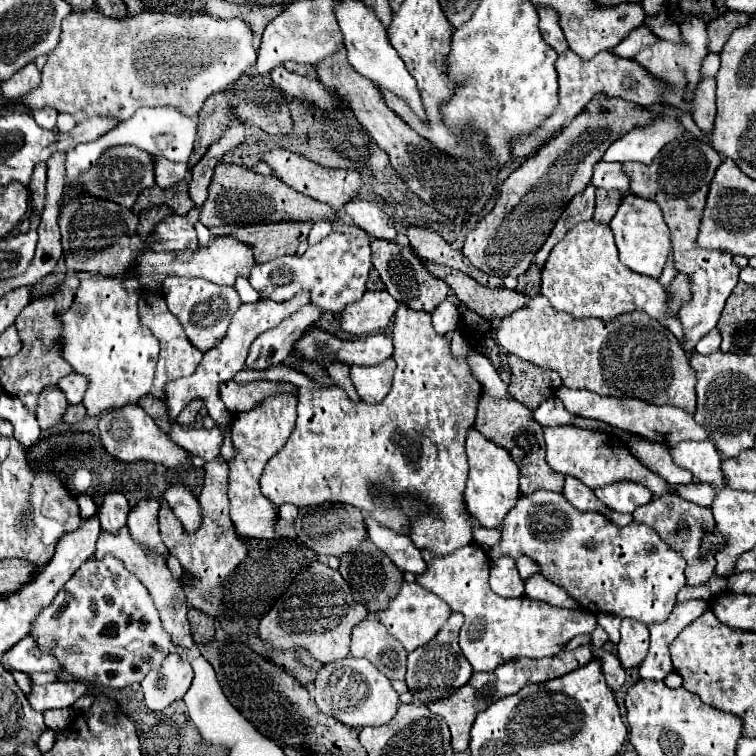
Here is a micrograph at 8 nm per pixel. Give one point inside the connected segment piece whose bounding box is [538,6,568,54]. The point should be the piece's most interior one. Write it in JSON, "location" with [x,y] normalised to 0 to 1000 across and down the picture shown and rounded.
{"location":[726,34]}

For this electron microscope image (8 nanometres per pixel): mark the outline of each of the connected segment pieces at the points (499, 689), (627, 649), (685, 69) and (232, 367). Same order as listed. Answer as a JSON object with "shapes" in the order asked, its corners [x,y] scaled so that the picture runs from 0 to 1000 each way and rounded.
{"shapes":[[[[791,828],[783,837],[780,852],[765,854],[759,862],[749,862],[749,865],[743,862],[743,865],[735,865],[730,870],[714,870],[714,873],[683,870],[683,873],[661,878],[661,884],[656,884],[651,889],[627,889],[624,897],[619,899],[619,905],[614,905],[614,910],[606,910],[598,921],[593,921],[593,926],[582,926],[577,931],[569,931],[566,937],[571,939],[571,944],[585,947],[590,952],[590,958],[593,958],[593,963],[598,968],[598,989],[603,995],[614,995],[614,992],[619,992],[622,963],[624,963],[624,955],[627,955],[627,950],[630,950],[632,942],[643,939],[651,929],[656,929],[656,926],[661,926],[667,921],[683,918],[688,910],[693,910],[701,902],[722,902],[722,899],[746,894],[746,892],[751,892],[751,889],[757,889],[757,886],[778,878],[786,870],[783,860],[796,857],[802,847],[804,847],[804,839]]],[[[825,817],[820,839],[823,841],[817,849],[817,870],[825,884],[839,884],[857,865],[857,847],[860,847],[857,828],[839,817]]],[[[910,24],[910,26],[899,29],[899,37],[902,37],[905,58],[889,58],[889,56],[873,53],[865,61],[849,66],[839,79],[847,82],[847,87],[852,87],[854,93],[860,93],[860,98],[865,98],[892,114],[892,124],[884,127],[881,138],[897,140],[902,146],[913,146],[915,122],[918,122],[921,111],[929,106],[926,103],[926,82],[937,71],[937,48],[934,48],[934,32],[926,24]]],[[[397,386],[392,389],[389,394],[378,397],[378,399],[360,399],[360,397],[341,397],[336,402],[320,402],[315,407],[315,413],[310,415],[304,431],[302,431],[302,439],[299,444],[291,450],[291,455],[286,455],[280,463],[270,466],[267,471],[267,479],[262,481],[259,492],[254,497],[246,497],[246,500],[238,500],[238,503],[228,503],[220,508],[217,513],[217,532],[220,532],[220,542],[222,542],[222,553],[230,558],[233,550],[251,534],[251,529],[257,526],[267,526],[272,529],[272,537],[275,537],[275,548],[283,553],[286,563],[294,569],[296,574],[296,585],[294,585],[294,593],[291,593],[291,603],[302,611],[312,603],[312,595],[307,593],[307,585],[304,585],[304,558],[307,556],[307,545],[302,545],[302,540],[296,537],[296,532],[286,524],[286,513],[291,505],[302,505],[307,503],[307,497],[323,487],[323,476],[325,476],[325,468],[328,468],[328,460],[333,455],[333,450],[339,444],[344,444],[347,439],[368,431],[376,421],[386,418],[394,407],[399,407],[402,402],[407,402],[407,386]]]]}

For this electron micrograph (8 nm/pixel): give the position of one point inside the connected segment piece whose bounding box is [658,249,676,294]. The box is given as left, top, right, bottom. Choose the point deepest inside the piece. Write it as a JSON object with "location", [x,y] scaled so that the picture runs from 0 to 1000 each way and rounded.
{"location":[885,360]}

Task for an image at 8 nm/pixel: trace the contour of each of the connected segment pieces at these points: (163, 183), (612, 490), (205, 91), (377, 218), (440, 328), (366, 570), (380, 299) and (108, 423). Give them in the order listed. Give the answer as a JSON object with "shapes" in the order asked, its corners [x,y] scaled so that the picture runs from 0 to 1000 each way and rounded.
{"shapes":[[[[204,209],[206,212],[206,243],[212,249],[222,249],[225,243],[235,243],[243,235],[249,235],[249,217],[233,217],[220,209]]],[[[820,638],[807,640],[799,646],[788,646],[786,653],[810,675],[815,677],[831,677],[836,680],[844,669],[852,669],[862,661],[862,653],[857,646],[841,640],[841,638]]],[[[124,8],[85,24],[79,56],[71,69],[63,71],[53,114],[26,135],[37,138],[42,146],[69,140],[77,148],[98,153],[101,164],[122,153],[153,156],[161,161],[188,140],[230,140],[246,153],[259,153],[278,124],[294,122],[320,98],[331,98],[339,87],[339,77],[341,69],[333,61],[333,40],[317,24],[241,24],[225,16],[185,16],[172,24],[146,24]]],[[[466,265],[455,272],[458,283],[466,288],[466,294],[471,299],[476,299],[479,304],[484,304],[489,312],[497,315],[508,315],[521,320],[524,317],[524,302],[521,294],[495,270],[495,267],[484,267],[484,265]]],[[[590,394],[585,402],[577,405],[577,410],[571,413],[571,429],[574,429],[574,437],[579,442],[593,442],[593,439],[601,439],[603,437],[603,426],[606,426],[606,410],[603,410],[603,402]]],[[[484,714],[474,728],[460,730],[450,738],[450,759],[463,772],[468,794],[487,802],[489,817],[497,817],[503,807],[516,802],[516,794],[529,783],[529,775],[534,770],[532,757],[489,714]]],[[[511,384],[484,386],[479,397],[460,402],[460,407],[455,407],[455,413],[450,415],[452,437],[466,439],[471,444],[503,439],[519,423],[524,407],[526,399]]],[[[167,534],[164,540],[151,540],[138,545],[130,556],[130,569],[138,593],[161,611],[193,608],[201,614],[212,614],[217,619],[254,616],[251,601],[235,587],[228,587],[228,582],[222,582],[222,577],[204,561],[204,556],[183,534]]]]}

